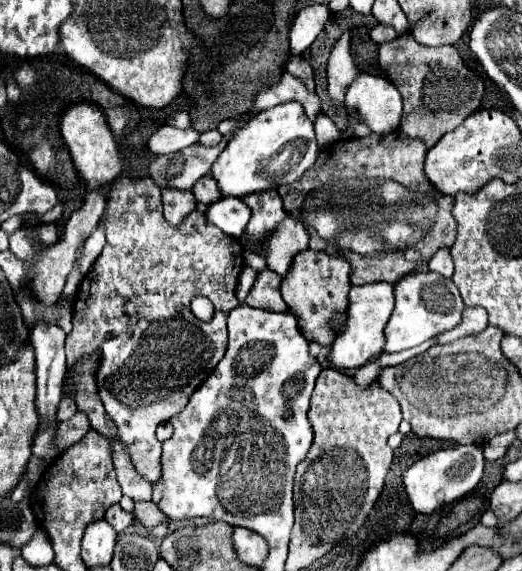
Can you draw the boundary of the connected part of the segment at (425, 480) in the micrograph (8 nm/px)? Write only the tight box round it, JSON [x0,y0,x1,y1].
[402,444,484,514]

